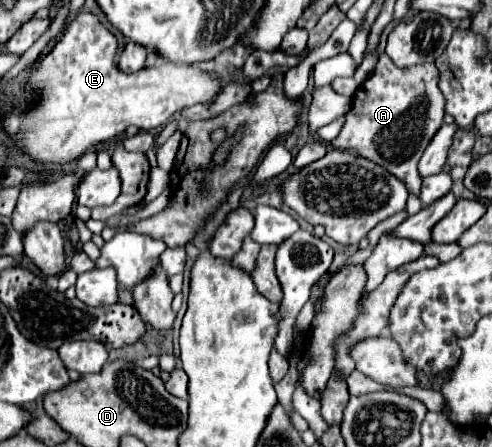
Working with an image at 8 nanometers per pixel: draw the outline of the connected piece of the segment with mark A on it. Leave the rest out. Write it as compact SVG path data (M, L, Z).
M380 54L374 72L356 90L352 98L352 108L346 112L346 124L340 136L332 142L332 146L336 150L352 150L362 158L380 164L390 174L406 182L408 192L418 196L422 182L422 178L418 176L418 160L426 150L426 144L432 140L434 132L442 126L442 122L444 122L444 96L438 88L438 68L430 62L416 64L410 68L398 68L386 54Z

